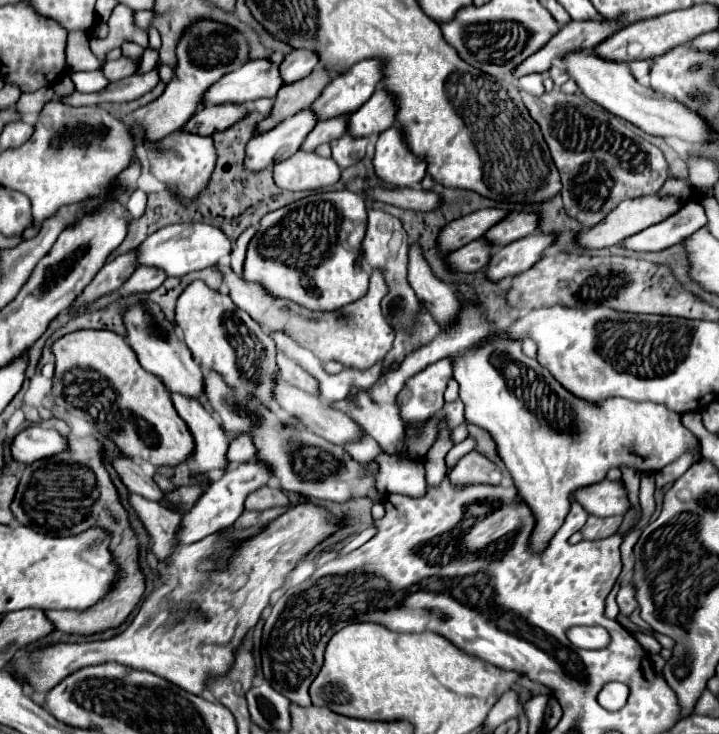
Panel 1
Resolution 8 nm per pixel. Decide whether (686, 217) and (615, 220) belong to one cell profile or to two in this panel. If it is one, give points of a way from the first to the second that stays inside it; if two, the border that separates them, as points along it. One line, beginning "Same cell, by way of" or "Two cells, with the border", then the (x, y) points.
Two cells, with the border (621, 245), (623, 240), (629, 239), (632, 235), (656, 223), (665, 221), (670, 215), (675, 215), (684, 206), (685, 202)

